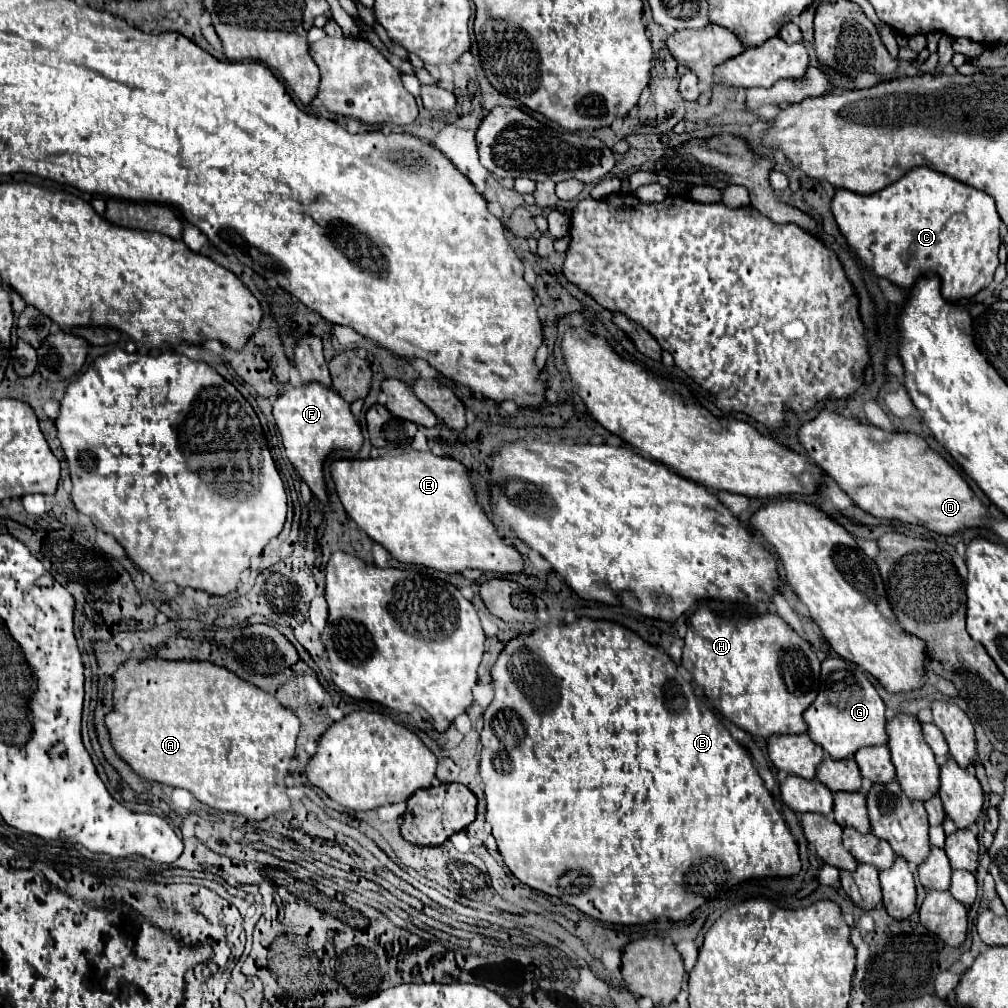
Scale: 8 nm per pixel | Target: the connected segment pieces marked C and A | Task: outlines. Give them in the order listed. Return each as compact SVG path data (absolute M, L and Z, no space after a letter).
M917 167L893 185L873 193L859 195L853 191L837 189L831 203L833 217L847 243L857 251L861 261L883 279L889 279L897 287L913 287L919 275L935 275L941 279L941 293L947 301L973 297L985 289L999 267L999 225L1001 219L995 209L995 201L979 189L973 189L953 177L947 177L929 167Z
M127 659L125 663L121 663L121 667L117 669L117 673L113 675L115 679L115 691L113 691L113 709L105 715L105 725L109 729L109 737L111 737L111 745L115 749L115 753L143 779L149 781L157 781L169 787L183 787L187 791L191 791L195 795L195 799L199 799L201 803L217 809L217 811L229 811L229 813L237 813L243 815L247 819L267 819L273 817L279 811L289 809L289 797L287 797L287 789L285 789L285 777L289 775L289 767L291 761L295 759L295 741L301 729L301 723L297 721L295 713L291 713L289 709L285 709L273 695L261 691L259 687L239 679L235 673L231 673L225 667L217 667L213 663L207 661L169 661L169 659Z

